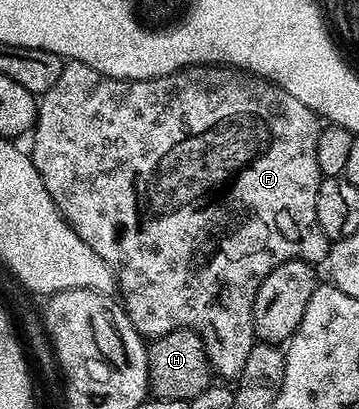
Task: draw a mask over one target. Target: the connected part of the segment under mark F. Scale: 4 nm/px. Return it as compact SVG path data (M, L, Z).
M67 61L63 65L60 76L56 79L56 84L52 84L52 88L48 88L48 92L44 92L40 96L40 101L38 102L38 121L34 123L32 131L34 147L29 147L28 153L30 159L34 161L36 172L40 172L40 180L44 180L44 188L48 188L48 196L57 204L58 210L63 218L77 232L80 240L84 240L84 244L88 244L88 248L92 248L92 252L100 255L110 265L111 269L114 270L116 286L120 294L122 290L120 298L124 303L126 315L130 317L130 322L138 330L138 333L147 339L153 340L173 330L194 330L202 338L206 355L210 361L211 371L217 377L218 374L222 377L219 379L237 380L244 372L244 364L248 364L248 352L252 352L252 348L256 344L254 337L254 301L256 300L256 292L260 288L262 281L277 266L284 264L288 260L299 258L311 264L322 264L326 261L326 255L330 253L332 242L326 237L326 234L321 230L321 226L317 222L317 192L322 184L323 176L320 168L316 164L316 144L318 143L318 137L321 131L322 126L320 125L318 115L314 111L309 110L304 104L300 104L300 100L296 100L296 96L284 92L284 88L274 85L273 82L267 82L265 78L258 78L254 74L247 74L245 70L235 70L232 66L220 66L217 64L188 66L184 70L177 70L175 74L165 74L159 78L145 78L144 80L127 82L104 76L100 72L96 72L96 68L88 68L88 64L84 64L83 62Z

